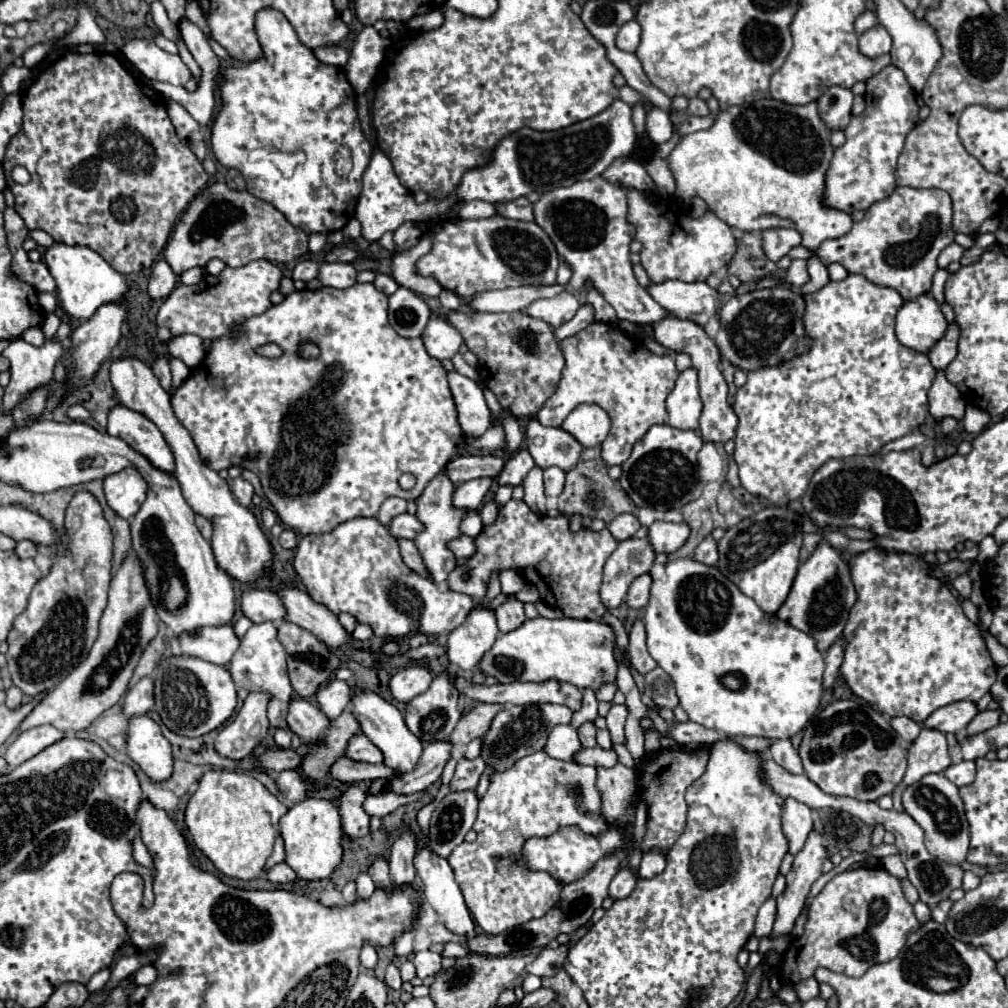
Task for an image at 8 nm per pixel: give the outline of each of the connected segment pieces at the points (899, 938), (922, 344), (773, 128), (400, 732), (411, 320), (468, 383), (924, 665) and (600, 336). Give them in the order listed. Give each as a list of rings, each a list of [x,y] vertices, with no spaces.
[[[860,867],[838,873],[810,903],[804,935],[794,939],[784,953],[784,983],[792,985],[812,977],[816,967],[860,977],[872,965],[894,959],[904,947],[906,937],[918,927],[920,923],[902,893],[900,879],[882,867]]]
[[[932,295],[906,301],[896,315],[896,337],[904,347],[928,355],[948,327],[940,305]]]
[[[760,99],[756,103],[728,107],[718,113],[718,119],[710,129],[686,135],[684,143],[678,143],[670,153],[668,167],[676,181],[674,197],[680,203],[690,203],[690,199],[700,197],[716,217],[744,231],[770,227],[796,229],[802,235],[802,245],[814,253],[808,259],[810,283],[808,287],[802,287],[802,293],[814,293],[828,283],[826,265],[818,259],[816,249],[826,239],[846,235],[854,223],[848,213],[830,209],[822,203],[826,191],[826,169],[830,169],[832,157],[834,149],[830,145],[830,133],[826,133],[816,103],[786,105],[776,99]]]
[[[352,689],[352,705],[354,705],[352,713],[360,721],[362,733],[384,753],[384,765],[388,769],[394,769],[394,777],[402,777],[402,773],[410,773],[410,769],[414,769],[422,757],[422,743],[404,725],[402,713],[392,703],[384,701],[380,695],[358,691],[358,689]]]
[[[400,287],[394,295],[390,295],[388,317],[398,335],[415,338],[422,336],[426,323],[432,317],[432,311],[420,295],[406,287]]]
[[[456,371],[448,373],[448,383],[456,403],[458,425],[462,433],[468,437],[482,437],[492,425],[492,415],[484,401],[482,389],[472,379],[462,377]]]
[[[868,549],[854,555],[848,565],[858,599],[850,609],[842,635],[846,649],[840,675],[856,697],[874,705],[888,717],[904,715],[916,723],[922,723],[938,707],[956,701],[976,703],[990,691],[992,683],[996,681],[996,663],[990,659],[978,627],[964,615],[962,605],[950,593],[950,589],[932,575],[932,565],[924,561],[924,557]]]
[[[592,323],[588,325],[584,331],[562,339],[560,347],[564,351],[564,371],[562,371],[562,379],[558,383],[556,393],[544,403],[544,407],[538,411],[536,419],[542,425],[552,425],[552,427],[560,427],[566,419],[566,415],[578,407],[580,403],[596,403],[600,405],[604,411],[608,411],[612,427],[610,433],[606,437],[606,441],[602,443],[602,459],[608,465],[622,465],[630,453],[632,447],[638,439],[642,439],[642,435],[656,423],[666,423],[666,397],[672,393],[674,383],[678,379],[678,369],[674,365],[674,359],[670,355],[658,357],[652,351],[648,351],[644,345],[640,345],[634,337],[626,335],[624,331],[620,331],[616,325],[606,325],[606,323]]]

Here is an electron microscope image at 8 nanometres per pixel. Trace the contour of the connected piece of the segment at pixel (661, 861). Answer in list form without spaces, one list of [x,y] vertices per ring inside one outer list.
[[[652,847],[648,851],[644,851],[642,855],[642,863],[640,863],[640,877],[644,879],[652,879],[654,875],[662,873],[666,869],[666,857],[662,855],[662,851],[658,847]]]

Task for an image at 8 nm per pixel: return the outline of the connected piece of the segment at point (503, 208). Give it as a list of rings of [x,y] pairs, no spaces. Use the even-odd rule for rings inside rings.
[[[520,197],[520,199],[510,201],[510,203],[498,203],[496,209],[502,217],[514,219],[514,221],[534,221],[532,203],[526,197]]]

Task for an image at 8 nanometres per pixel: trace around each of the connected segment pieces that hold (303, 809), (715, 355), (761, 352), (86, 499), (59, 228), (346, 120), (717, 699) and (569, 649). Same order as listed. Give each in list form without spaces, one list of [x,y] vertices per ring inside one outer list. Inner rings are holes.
[[[306,799],[290,807],[288,813],[280,819],[280,835],[284,839],[286,863],[300,879],[324,879],[338,867],[342,859],[342,821],[336,805],[326,799]]]
[[[668,315],[666,319],[662,319],[660,323],[652,325],[656,331],[656,341],[666,345],[672,351],[688,351],[692,357],[692,367],[698,369],[698,381],[700,381],[700,397],[702,397],[702,415],[700,415],[700,433],[704,441],[712,441],[712,443],[726,443],[730,439],[734,439],[736,435],[736,427],[738,427],[738,417],[732,411],[732,407],[728,405],[728,387],[726,381],[722,377],[722,373],[718,371],[718,363],[720,363],[720,353],[718,347],[714,345],[714,341],[706,335],[706,331],[692,323],[692,321],[684,321],[678,319],[674,315]]]
[[[786,285],[732,295],[732,299],[726,301],[726,305],[722,307],[716,343],[722,351],[722,357],[738,369],[752,371],[760,367],[772,367],[792,359],[794,355],[804,353],[810,347],[802,315],[804,315],[802,295],[794,293]]]
[[[78,491],[68,509],[66,509],[66,531],[68,541],[62,551],[58,551],[58,557],[54,561],[52,571],[42,577],[30,597],[26,609],[16,617],[14,629],[8,635],[8,671],[12,677],[12,683],[20,687],[28,697],[36,697],[48,687],[58,685],[68,673],[86,659],[90,647],[94,645],[98,637],[98,621],[108,601],[108,587],[110,587],[110,567],[112,567],[112,533],[110,527],[102,515],[102,509],[92,493]]]
[[[98,51],[98,53],[90,53],[90,55],[66,53],[60,59],[56,59],[52,65],[48,65],[38,75],[38,79],[28,87],[28,91],[22,95],[22,109],[24,109],[22,129],[12,137],[12,141],[10,141],[8,149],[6,149],[6,157],[2,161],[6,183],[8,183],[10,191],[16,197],[14,209],[26,221],[26,227],[28,229],[42,229],[50,237],[54,237],[54,241],[62,241],[62,243],[68,243],[68,245],[88,245],[98,255],[102,255],[112,269],[116,269],[122,275],[152,267],[152,263],[162,253],[162,249],[164,249],[164,245],[168,241],[168,235],[170,235],[176,219],[190,205],[190,201],[206,187],[206,183],[210,179],[210,175],[204,171],[202,163],[194,157],[194,153],[190,151],[190,147],[184,145],[178,139],[176,129],[174,129],[174,125],[172,125],[172,121],[168,117],[168,111],[164,107],[166,107],[166,99],[162,97],[162,93],[154,91],[152,87],[146,87],[146,83],[142,83],[140,79],[136,79],[118,61],[118,57],[112,55],[112,53],[106,53],[106,51]],[[16,165],[22,165],[22,167],[28,169],[30,181],[26,185],[20,185],[20,183],[16,183],[12,179],[10,173],[12,173],[12,169]]]
[[[260,9],[254,25],[264,59],[224,71],[224,83],[220,87],[222,105],[211,126],[213,154],[224,167],[242,173],[248,193],[272,203],[292,225],[308,235],[338,231],[354,217],[356,201],[362,191],[362,175],[372,157],[372,147],[358,123],[356,93],[344,69],[318,61],[314,51],[298,41],[282,13],[276,9]],[[340,147],[346,147],[352,155],[352,171],[346,175],[336,173],[336,151]]]
[[[692,557],[668,561],[664,579],[652,583],[644,625],[652,659],[672,677],[680,705],[690,721],[706,729],[714,729],[726,737],[762,735],[772,741],[788,739],[806,725],[820,705],[824,657],[816,649],[816,641],[786,621],[780,621],[776,615],[764,613],[752,597],[722,577],[716,567],[698,563]],[[728,675],[740,677],[742,687],[730,689],[722,681]]]
[[[536,617],[524,621],[518,629],[496,639],[494,647],[482,657],[480,669],[498,679],[498,683],[530,681],[542,683],[548,679],[566,681],[580,689],[598,691],[604,683],[616,683],[618,661],[614,655],[616,635],[604,621],[590,619],[546,619]]]

